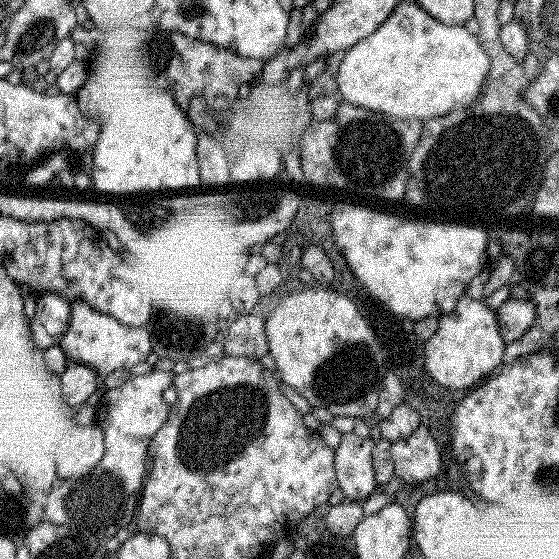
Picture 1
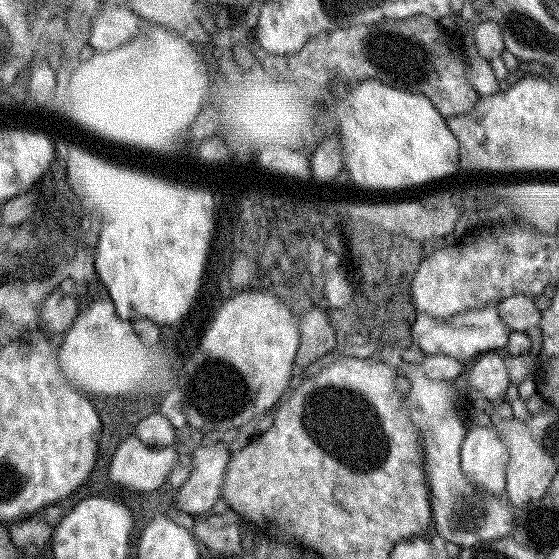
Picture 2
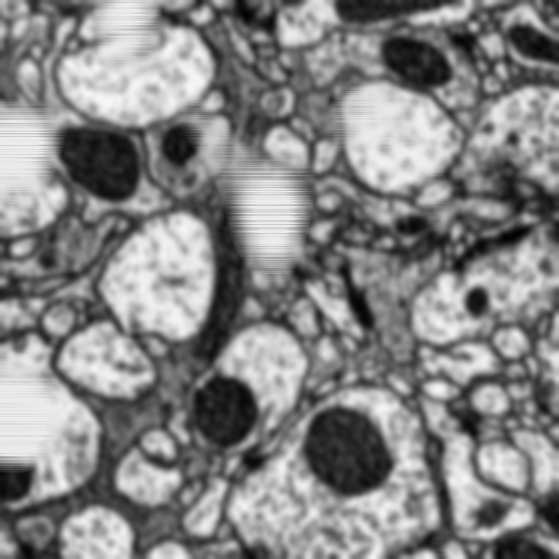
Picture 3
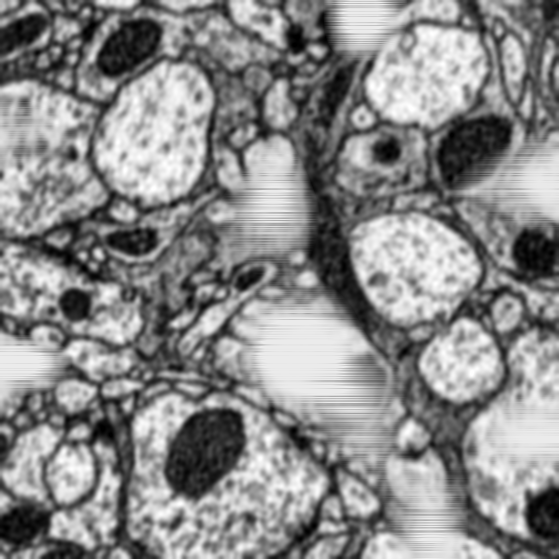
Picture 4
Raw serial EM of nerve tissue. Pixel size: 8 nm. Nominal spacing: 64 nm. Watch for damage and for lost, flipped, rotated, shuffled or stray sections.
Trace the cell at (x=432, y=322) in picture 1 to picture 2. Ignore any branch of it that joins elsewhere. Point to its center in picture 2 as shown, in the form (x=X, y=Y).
(x=149, y=335)

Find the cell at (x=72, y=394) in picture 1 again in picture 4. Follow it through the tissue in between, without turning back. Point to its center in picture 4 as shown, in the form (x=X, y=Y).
(x=74, y=393)

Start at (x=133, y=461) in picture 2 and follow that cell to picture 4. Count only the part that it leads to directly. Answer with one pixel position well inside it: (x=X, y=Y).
(x=423, y=486)

